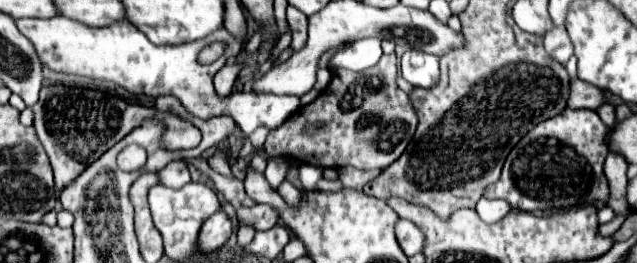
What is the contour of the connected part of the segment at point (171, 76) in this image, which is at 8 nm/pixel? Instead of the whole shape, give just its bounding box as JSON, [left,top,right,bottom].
[16,16,300,132]

